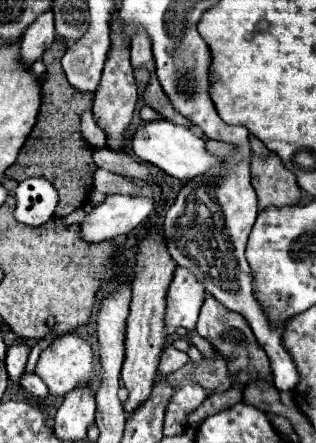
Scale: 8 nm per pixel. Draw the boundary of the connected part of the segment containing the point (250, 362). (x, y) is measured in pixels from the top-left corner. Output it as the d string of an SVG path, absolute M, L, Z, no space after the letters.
M208 296L200 308L200 318L196 324L196 332L208 340L212 344L212 348L226 358L228 364L228 372L232 378L232 388L228 388L228 392L220 392L220 394L212 394L208 398L208 402L204 402L192 416L190 416L190 426L198 426L200 422L204 422L210 414L216 414L224 408L230 408L234 404L238 404L242 400L242 392L244 388L254 382L254 380L268 380L272 382L272 370L270 370L270 360L264 352L264 348L256 342L256 336L252 334L248 322L240 316L234 314L230 310L226 310L224 306L220 306L220 302L216 302L212 296Z

